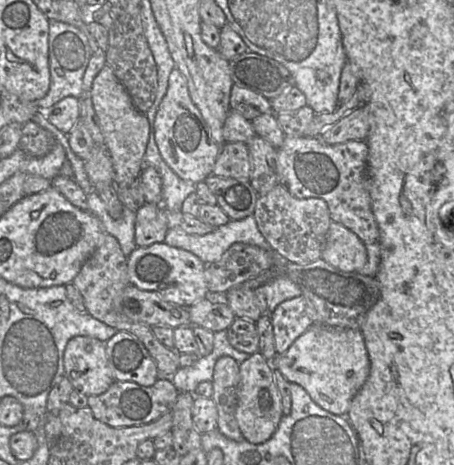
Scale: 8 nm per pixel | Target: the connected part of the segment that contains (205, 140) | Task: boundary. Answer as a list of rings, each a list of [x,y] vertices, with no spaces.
[[[173,69],[169,75],[167,91],[159,104],[155,116],[153,136],[162,158],[180,178],[197,184],[204,182],[209,175],[213,174],[213,167],[221,145],[213,138],[210,127],[204,121],[199,109],[192,102],[187,81],[177,69]]]

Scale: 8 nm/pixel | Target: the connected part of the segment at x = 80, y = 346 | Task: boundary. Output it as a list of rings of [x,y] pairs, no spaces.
[[[76,336],[68,341],[64,370],[74,389],[87,396],[103,394],[115,381],[105,343],[92,337]]]

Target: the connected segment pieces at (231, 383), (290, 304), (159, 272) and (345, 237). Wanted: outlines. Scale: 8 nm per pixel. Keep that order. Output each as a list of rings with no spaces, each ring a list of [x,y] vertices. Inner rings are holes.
[[[228,356],[220,357],[214,366],[213,395],[217,412],[217,430],[227,438],[236,442],[244,441],[235,418],[239,394],[239,363]]]
[[[303,295],[281,302],[269,318],[277,355],[286,352],[299,336],[316,323],[315,312]]]
[[[155,243],[148,247],[137,247],[127,256],[127,272],[130,285],[141,290],[153,291],[165,301],[183,307],[205,299],[210,293],[205,279],[204,263],[193,253],[172,247],[166,243]]]
[[[331,222],[321,258],[345,272],[359,272],[367,263],[364,242],[347,227]]]

